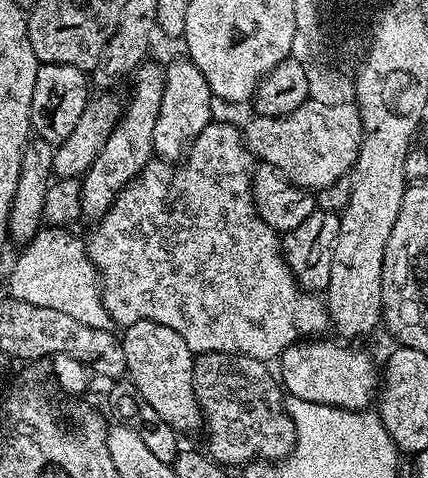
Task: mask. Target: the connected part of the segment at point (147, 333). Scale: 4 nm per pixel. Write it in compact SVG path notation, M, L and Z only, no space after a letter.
M139 320L124 327L120 335L123 356L125 357L125 374L128 381L143 392L143 400L163 416L163 420L178 432L184 430L201 430L203 419L201 406L195 396L193 383L194 352L187 348L187 340L179 332L167 328L167 324L155 324L151 320Z

